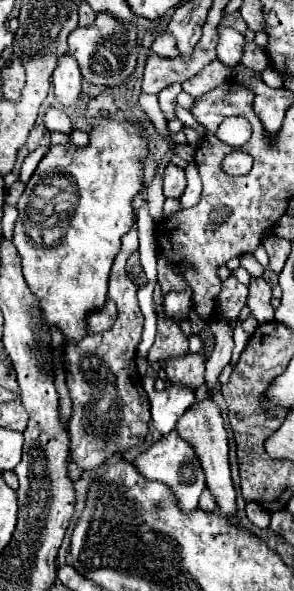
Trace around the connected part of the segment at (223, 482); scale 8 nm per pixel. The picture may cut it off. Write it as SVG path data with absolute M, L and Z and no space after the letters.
M203 400L199 404L193 404L189 408L189 412L185 412L185 416L177 422L177 432L195 450L195 454L197 454L197 458L201 462L201 468L205 472L207 488L213 494L221 516L223 518L227 516L231 522L237 522L235 488L233 488L233 482L231 482L229 462L227 462L227 432L225 432L225 426L223 426L219 406L215 402L211 402L211 400Z

